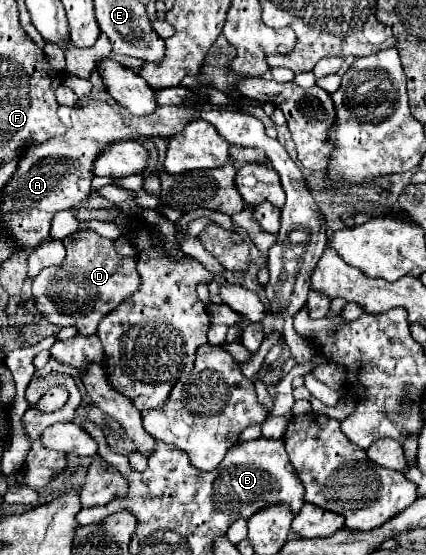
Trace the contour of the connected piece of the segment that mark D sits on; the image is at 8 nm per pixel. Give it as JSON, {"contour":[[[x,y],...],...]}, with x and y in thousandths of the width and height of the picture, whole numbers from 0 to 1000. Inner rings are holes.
{"contour":[[[153,431],[157,463],[143,481],[101,485],[77,506],[92,560],[124,586],[176,586],[185,600],[218,604],[232,578],[326,517],[317,463],[275,456],[256,431]]]}

